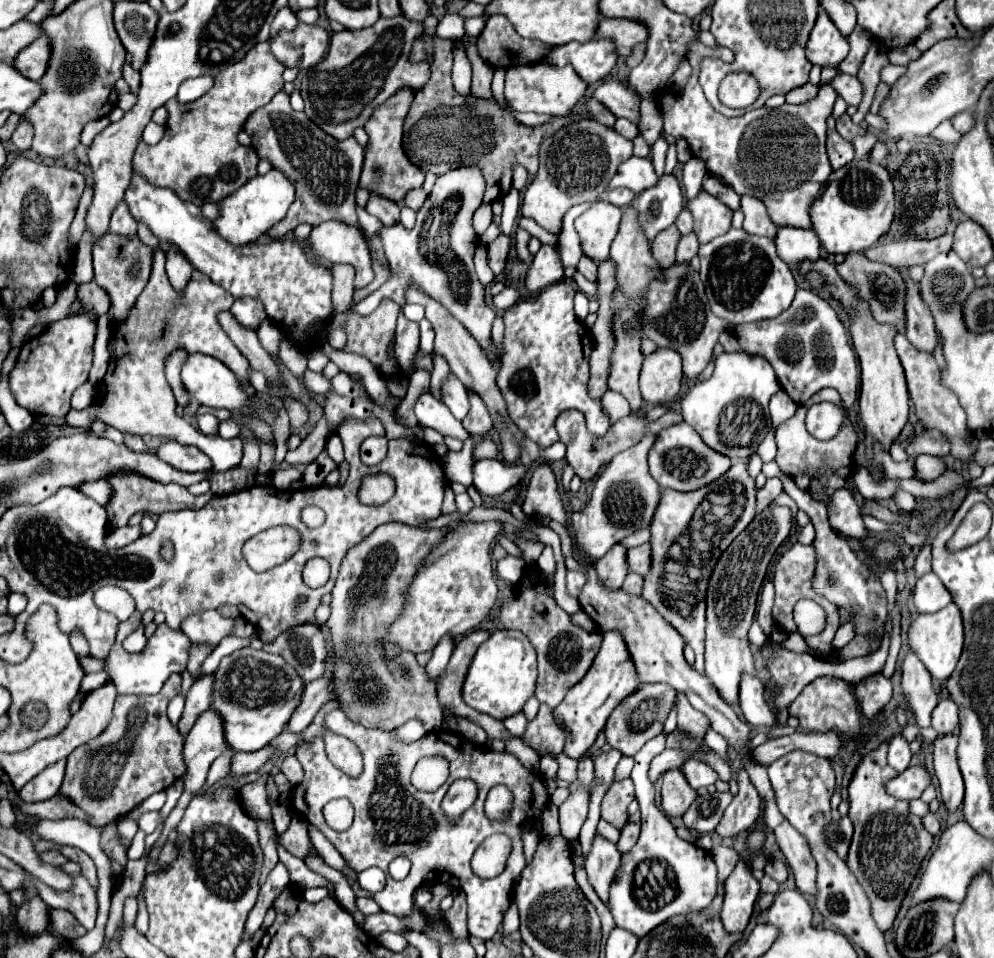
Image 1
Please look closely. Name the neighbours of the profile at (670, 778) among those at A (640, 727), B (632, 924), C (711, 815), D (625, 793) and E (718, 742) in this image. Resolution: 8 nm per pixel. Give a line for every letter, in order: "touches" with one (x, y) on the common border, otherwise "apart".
A: apart
B: touches (664, 814)
C: touches (691, 804)
D: apart
E: apart

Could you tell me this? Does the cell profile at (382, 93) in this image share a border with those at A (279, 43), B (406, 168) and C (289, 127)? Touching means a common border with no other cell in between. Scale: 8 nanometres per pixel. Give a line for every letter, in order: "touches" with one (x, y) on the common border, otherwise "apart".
A: touches (322, 59)
B: touches (387, 98)
C: touches (323, 130)

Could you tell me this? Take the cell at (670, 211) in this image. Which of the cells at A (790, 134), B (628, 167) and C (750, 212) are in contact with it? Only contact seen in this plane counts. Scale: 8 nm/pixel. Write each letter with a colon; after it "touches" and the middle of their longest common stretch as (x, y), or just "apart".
A: apart
B: touches (650, 187)
C: apart

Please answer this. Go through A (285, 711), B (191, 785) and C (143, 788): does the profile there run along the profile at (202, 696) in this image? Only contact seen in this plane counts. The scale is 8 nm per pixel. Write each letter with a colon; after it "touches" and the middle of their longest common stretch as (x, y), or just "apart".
A: touches (211, 691)
B: touches (196, 721)
C: touches (179, 731)

